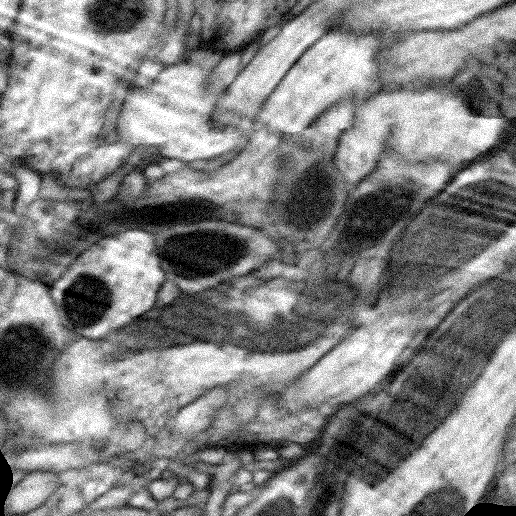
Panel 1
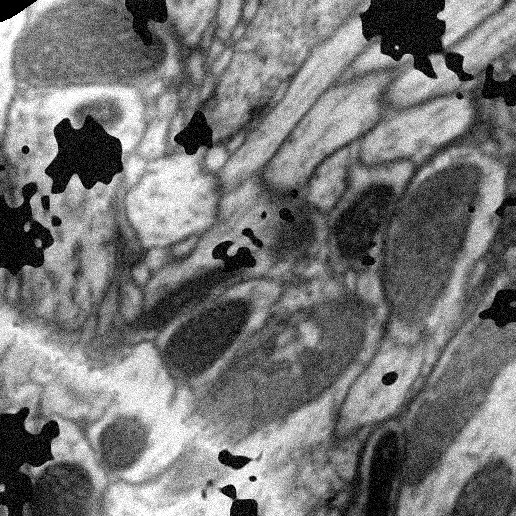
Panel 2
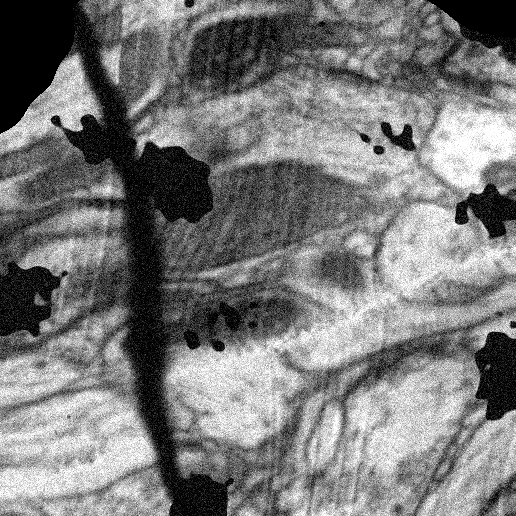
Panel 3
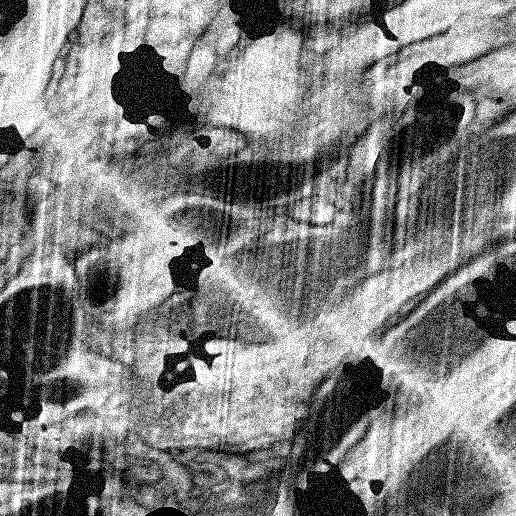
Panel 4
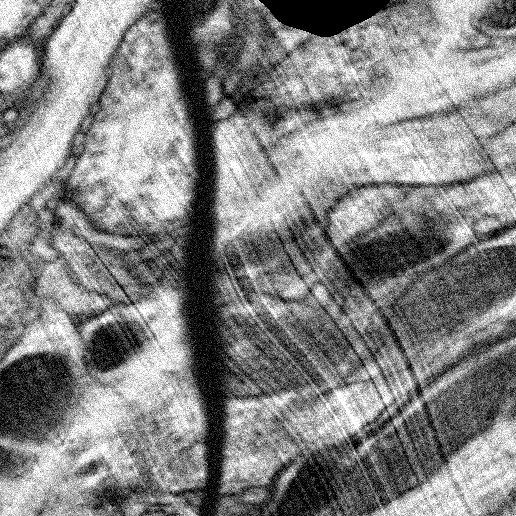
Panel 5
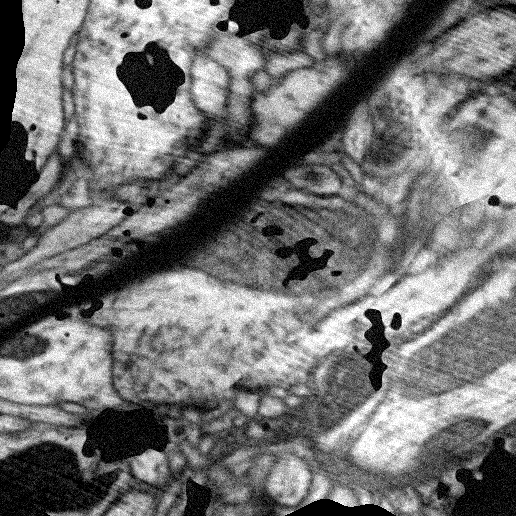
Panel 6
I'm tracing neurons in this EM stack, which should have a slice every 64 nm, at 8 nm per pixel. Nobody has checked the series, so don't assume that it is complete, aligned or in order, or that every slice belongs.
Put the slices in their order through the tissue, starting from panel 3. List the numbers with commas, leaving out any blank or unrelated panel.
3, 6, 4, 5, 2, 1

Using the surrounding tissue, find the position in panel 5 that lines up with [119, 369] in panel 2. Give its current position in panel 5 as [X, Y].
[168, 289]

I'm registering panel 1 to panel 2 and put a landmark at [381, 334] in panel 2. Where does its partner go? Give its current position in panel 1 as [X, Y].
[375, 301]

